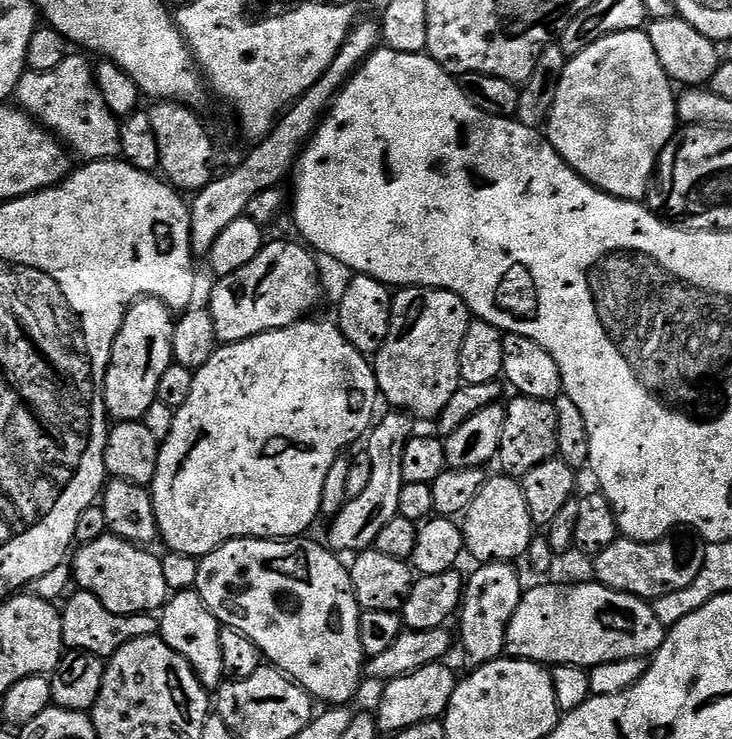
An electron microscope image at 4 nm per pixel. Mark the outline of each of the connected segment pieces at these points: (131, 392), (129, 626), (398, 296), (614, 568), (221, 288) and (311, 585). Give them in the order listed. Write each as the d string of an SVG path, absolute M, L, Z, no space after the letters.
M137 300L124 314L124 321L112 344L112 363L104 376L104 410L113 421L143 421L158 394L162 374L173 364L173 313L160 300Z
M76 590L73 596L72 594L73 592L63 601L60 614L65 649L74 652L89 652L101 658L111 658L117 650L126 646L126 642L157 635L158 620L155 615L147 612L133 616L114 614L106 610L106 606L102 606L102 602L94 598L94 594L83 590Z
M401 288L392 297L392 317L386 342L374 354L376 387L379 395L399 410L417 421L435 421L446 410L446 402L454 398L461 386L458 354L462 350L462 338L470 323L470 313L466 302L458 294L447 292L445 288Z
M669 534L663 540L654 542L638 542L627 538L610 542L610 546L606 546L606 550L593 559L595 583L634 594L649 602L662 598L662 594L674 594L674 590L686 590L686 586L698 578L698 570L702 570L705 545L699 535L676 535Z
M269 239L254 262L246 262L242 270L234 270L234 274L219 277L212 288L212 297L206 301L208 313L214 320L217 341L221 345L237 344L263 332L273 332L276 328L297 324L309 314L315 313L312 311L320 304L320 272L316 269L315 259L317 257L303 243L291 244L282 239Z
M245 538L242 540L231 540L226 542L221 548L215 548L208 556L200 560L198 566L198 578L196 579L196 587L194 591L200 595L202 602L206 602L206 606L215 614L216 619L220 621L225 628L233 628L242 634L246 634L246 638L250 638L250 642L254 642L254 646L258 646L261 657L271 667L280 669L285 676L295 680L313 701L320 702L325 700L328 706L344 706L356 696L356 691L360 688L360 675L363 677L366 672L366 657L362 650L362 642L358 638L358 622L360 621L360 613L362 611L356 596L352 592L352 578L346 564L343 564L341 557L337 553L329 550L323 543L315 544L309 538Z

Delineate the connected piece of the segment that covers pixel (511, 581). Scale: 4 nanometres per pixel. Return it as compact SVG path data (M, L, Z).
M508 562L481 563L473 570L472 577L467 577L464 599L458 609L458 644L464 647L464 660L469 669L481 668L505 655L508 627L524 593L517 569Z

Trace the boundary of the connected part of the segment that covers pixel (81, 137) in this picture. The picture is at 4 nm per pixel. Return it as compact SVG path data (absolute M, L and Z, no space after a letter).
M65 58L54 70L21 76L14 100L19 107L30 109L31 115L73 153L76 151L78 155L85 156L85 161L114 160L120 156L119 123L110 118L103 104L88 104L86 85L72 84L71 59Z

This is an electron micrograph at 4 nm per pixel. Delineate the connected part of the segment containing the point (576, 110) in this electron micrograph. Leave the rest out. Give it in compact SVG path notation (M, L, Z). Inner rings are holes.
M647 31L639 32L615 32L606 38L602 38L598 42L594 42L590 46L586 46L586 50L582 50L576 56L571 57L566 66L566 70L562 74L562 82L558 82L558 94L554 98L554 106L548 115L548 123L546 125L546 135L553 146L556 147L556 153L565 160L570 167L575 170L578 175L588 181L589 184L600 189L602 192L609 192L611 196L617 196L619 200L635 200L643 201L644 195L649 195L650 185L654 180L656 165L660 155L664 152L665 146L672 141L673 136L678 131L678 121L676 115L677 93L674 91L673 81L662 70L662 62L658 62L658 54L654 54L654 46L650 46L650 38Z

